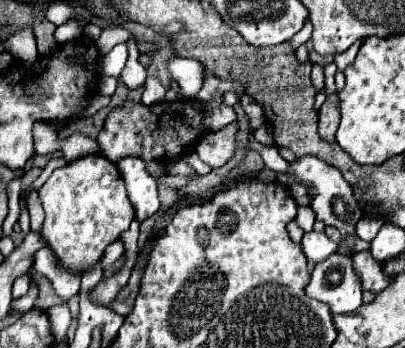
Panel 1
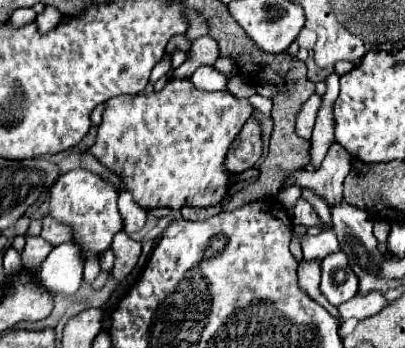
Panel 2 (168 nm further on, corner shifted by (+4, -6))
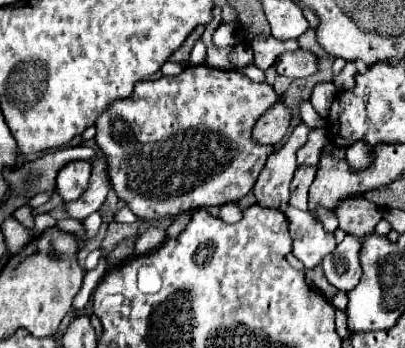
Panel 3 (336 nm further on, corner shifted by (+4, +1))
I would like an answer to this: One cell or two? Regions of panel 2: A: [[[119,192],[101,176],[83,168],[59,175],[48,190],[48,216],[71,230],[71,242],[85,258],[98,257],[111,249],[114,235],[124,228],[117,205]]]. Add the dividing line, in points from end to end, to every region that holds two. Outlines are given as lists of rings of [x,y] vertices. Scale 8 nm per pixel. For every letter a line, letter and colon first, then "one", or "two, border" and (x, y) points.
A: one

